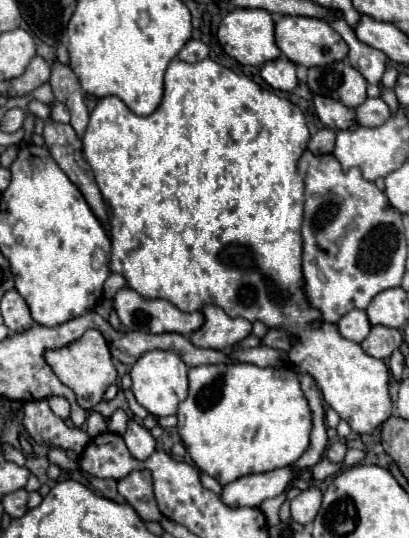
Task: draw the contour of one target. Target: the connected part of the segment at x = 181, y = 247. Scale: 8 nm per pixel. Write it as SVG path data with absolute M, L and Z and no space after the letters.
M206 58L196 64L188 64L182 60L172 60L166 68L164 76L164 98L156 112L150 116L136 116L120 98L106 96L100 98L94 112L90 114L88 128L82 136L84 144L84 158L90 164L96 184L102 192L102 198L108 206L108 220L110 220L110 238L112 238L112 256L110 256L110 270L116 274L122 274L132 290L136 290L142 298L162 298L178 306L182 312L194 312L200 310L206 304L220 306L228 316L232 318L246 318L248 322L262 322L266 328L278 328L284 330L290 336L290 350L288 358L292 368L298 374L310 374L316 380L316 386L320 388L326 404L334 408L340 418L344 418L350 428L358 434L370 434L376 430L378 424L382 424L390 412L392 412L392 400L388 396L388 376L390 370L386 364L378 358L368 356L358 342L346 340L338 332L338 324L328 324L322 320L322 314L318 308L314 308L308 302L308 296L304 292L304 274L302 274L302 236L301 228L304 214L304 181L298 174L298 160L308 148L310 132L306 126L306 118L302 110L292 104L286 98L276 96L270 90L264 90L254 80L236 74L214 60Z

